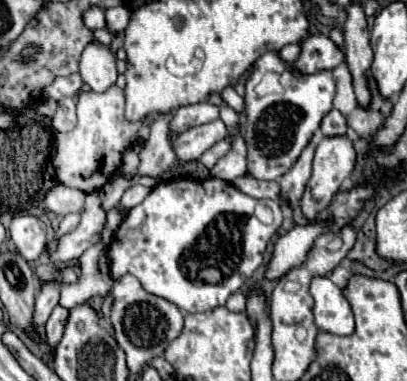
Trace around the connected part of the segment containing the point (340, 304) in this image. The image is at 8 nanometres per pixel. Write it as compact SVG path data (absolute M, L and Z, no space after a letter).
M313 277L309 285L313 297L313 317L321 331L351 335L355 329L353 313L341 289L329 277Z

